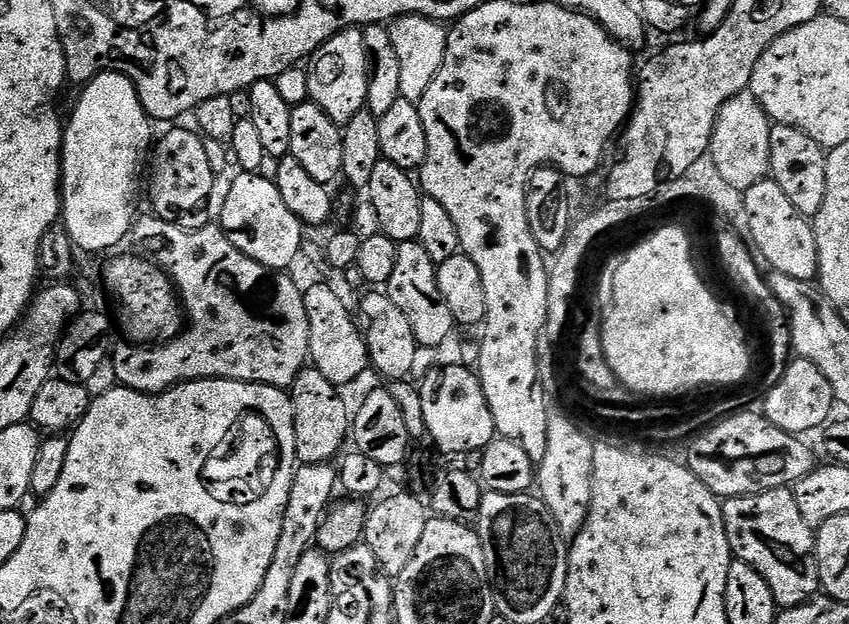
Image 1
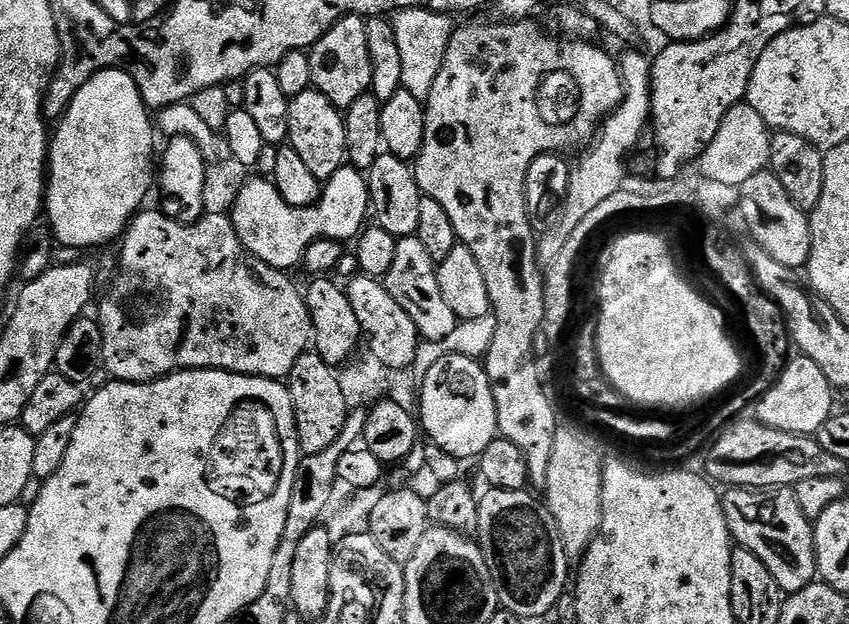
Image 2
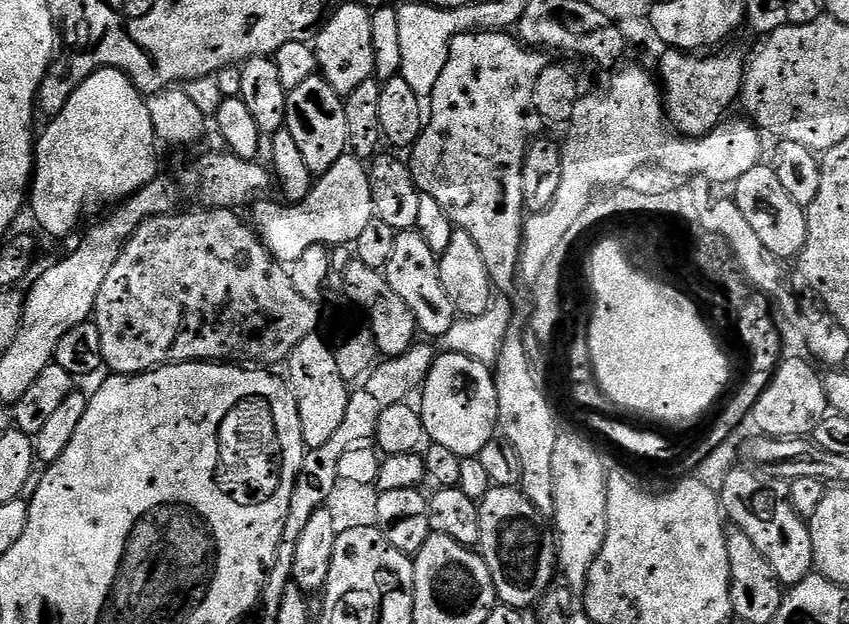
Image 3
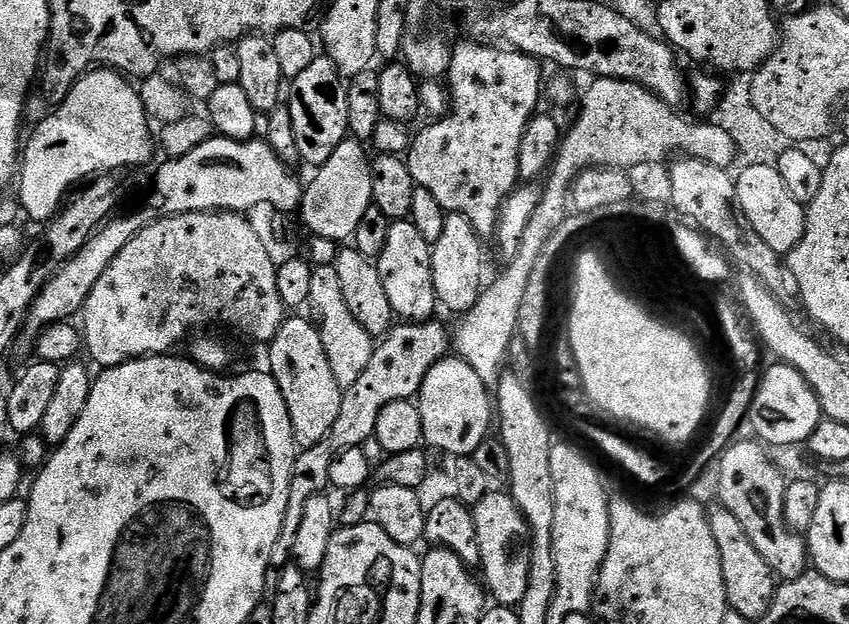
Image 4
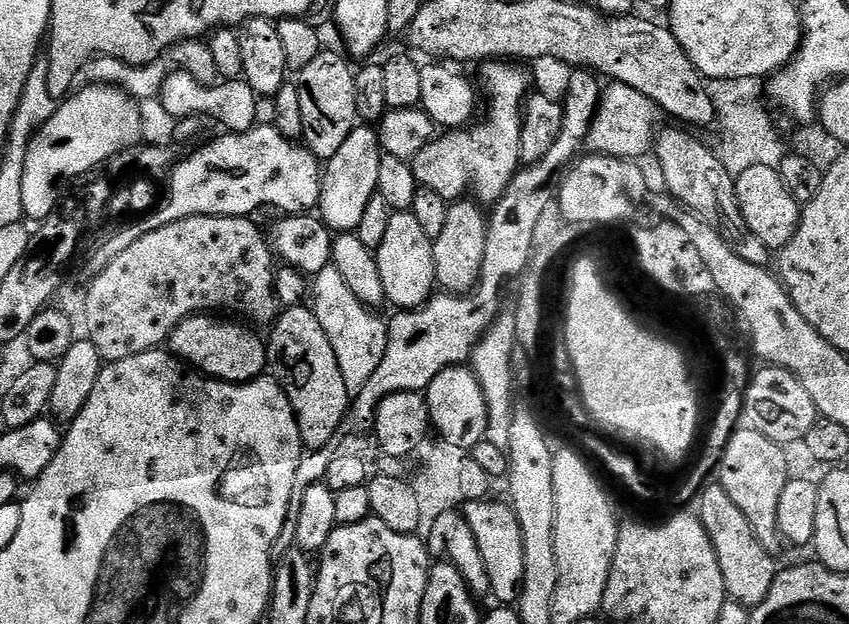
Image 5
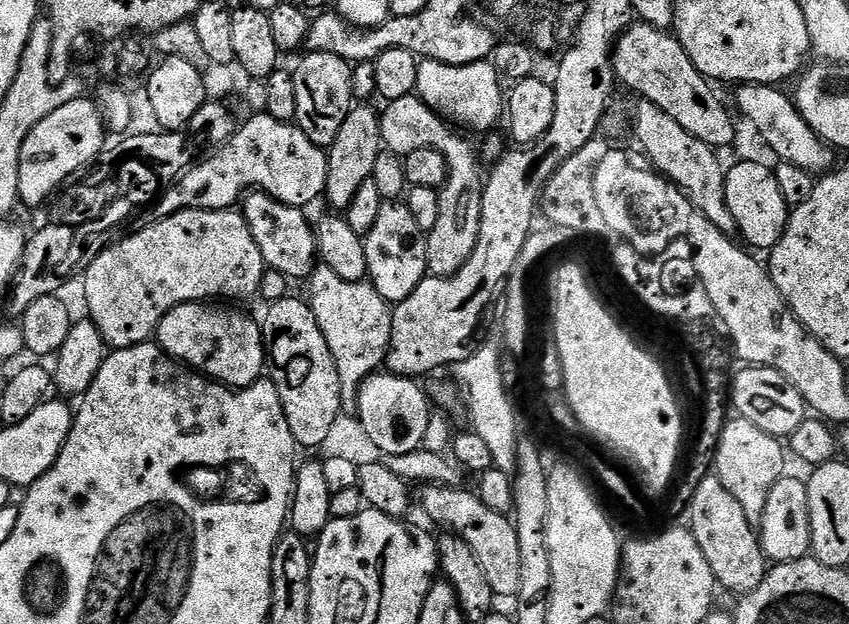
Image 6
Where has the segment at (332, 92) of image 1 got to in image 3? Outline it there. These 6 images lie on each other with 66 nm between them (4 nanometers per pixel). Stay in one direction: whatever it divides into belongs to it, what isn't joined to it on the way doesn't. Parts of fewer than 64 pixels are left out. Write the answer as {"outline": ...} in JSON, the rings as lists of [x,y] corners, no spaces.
{"outline":[[[363,3],[360,4],[344,4],[340,9],[337,7],[315,33],[314,47],[319,75],[324,76],[326,82],[330,82],[330,86],[334,86],[338,95],[343,97],[348,96],[350,90],[355,90],[361,82],[374,76],[374,41],[370,34],[372,13]]]}

